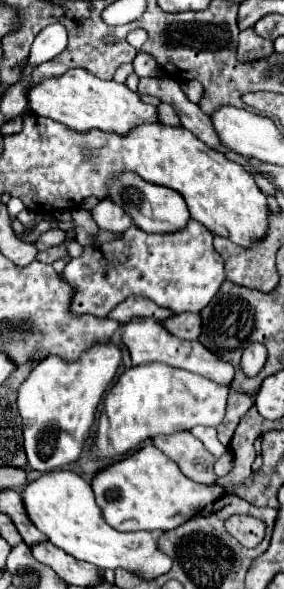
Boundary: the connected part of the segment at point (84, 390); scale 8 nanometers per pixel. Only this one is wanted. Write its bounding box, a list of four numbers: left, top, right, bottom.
[18,341,122,473]

